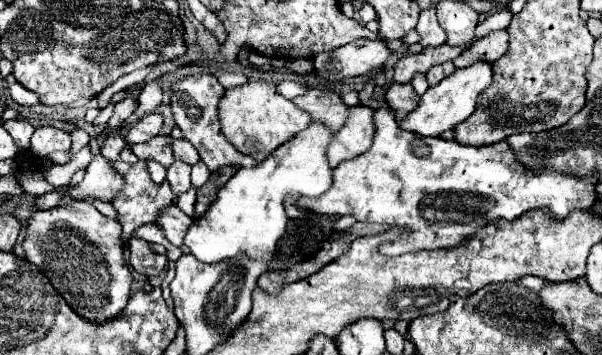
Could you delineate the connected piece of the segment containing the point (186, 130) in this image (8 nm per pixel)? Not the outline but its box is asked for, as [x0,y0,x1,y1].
[171,74,257,172]

